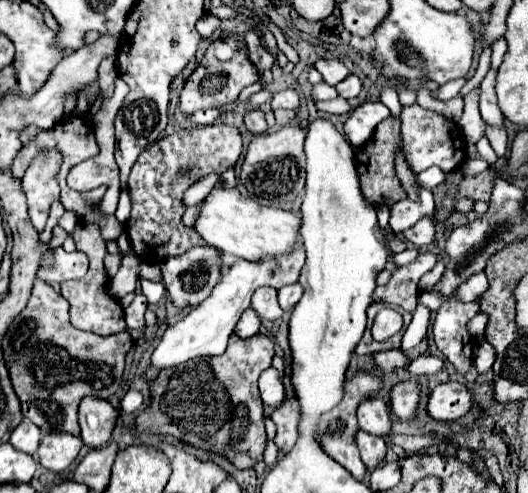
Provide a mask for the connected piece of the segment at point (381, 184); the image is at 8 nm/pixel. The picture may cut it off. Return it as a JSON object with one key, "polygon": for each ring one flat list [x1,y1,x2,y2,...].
{"polygon":[[388,116,382,120,376,130,372,140,366,144,366,150,356,152,356,168,360,174,360,184,362,184,362,194,372,206,392,206,394,202,406,198,406,190,402,188,396,170,394,170,394,158,396,152,402,152,402,136,400,136,400,122,394,116]]}

